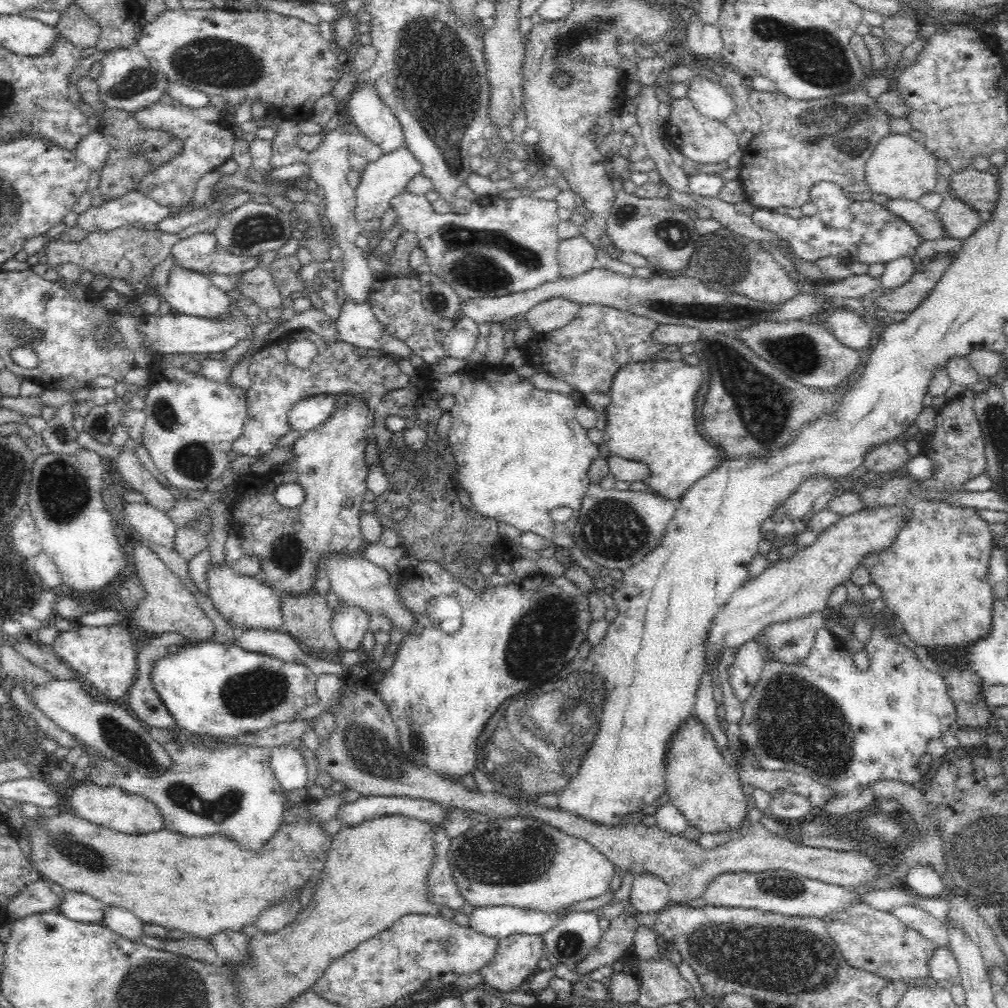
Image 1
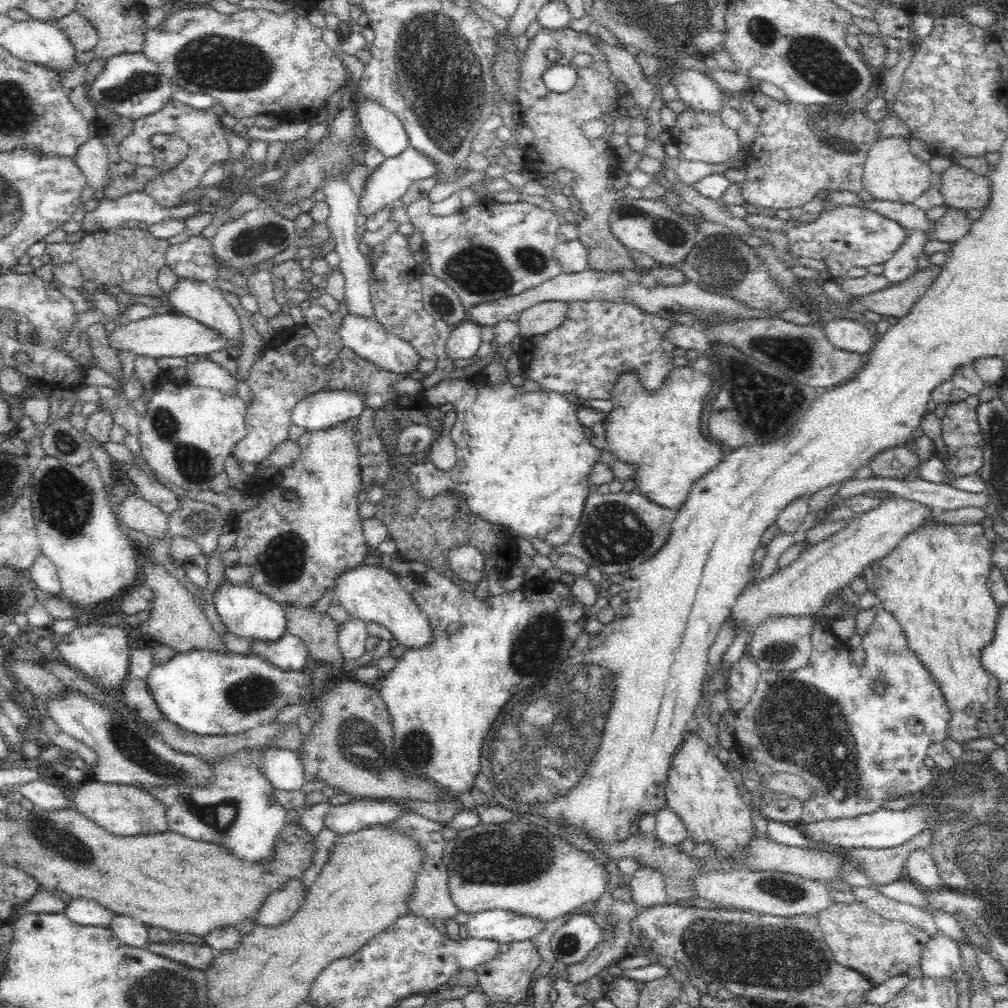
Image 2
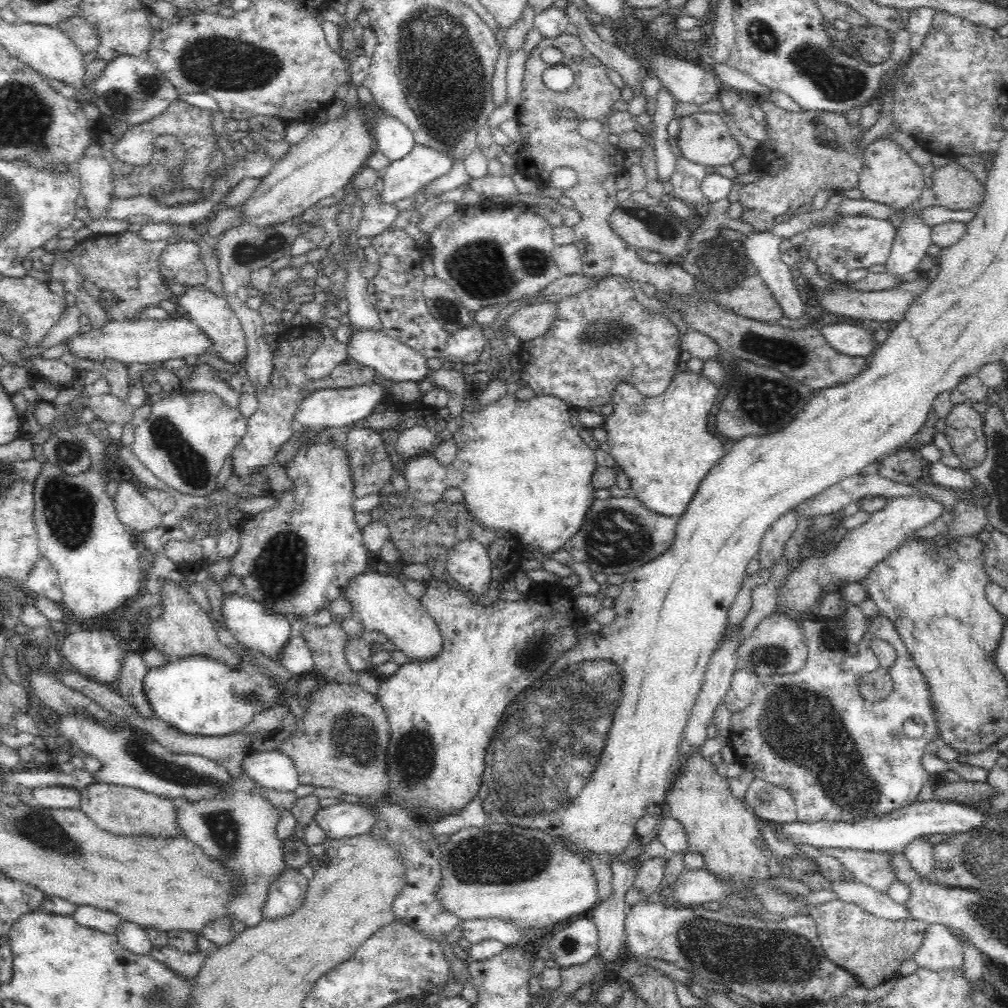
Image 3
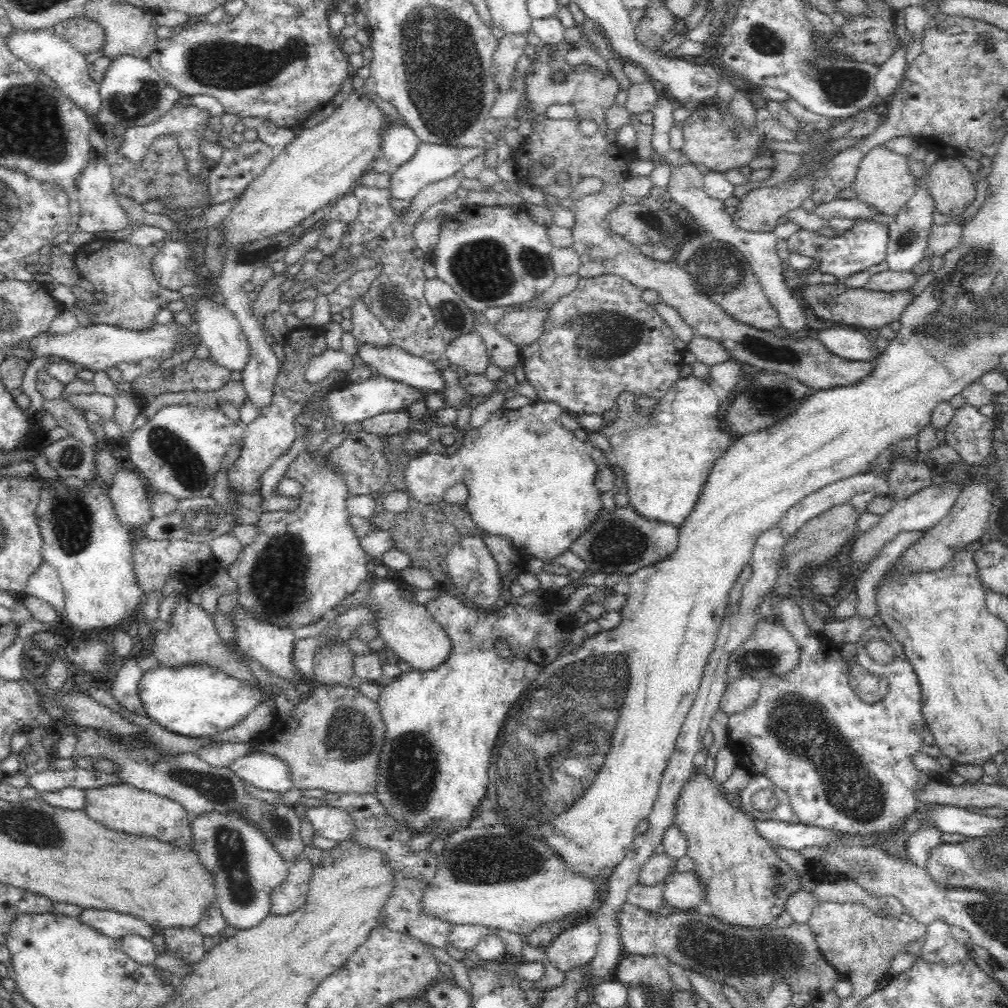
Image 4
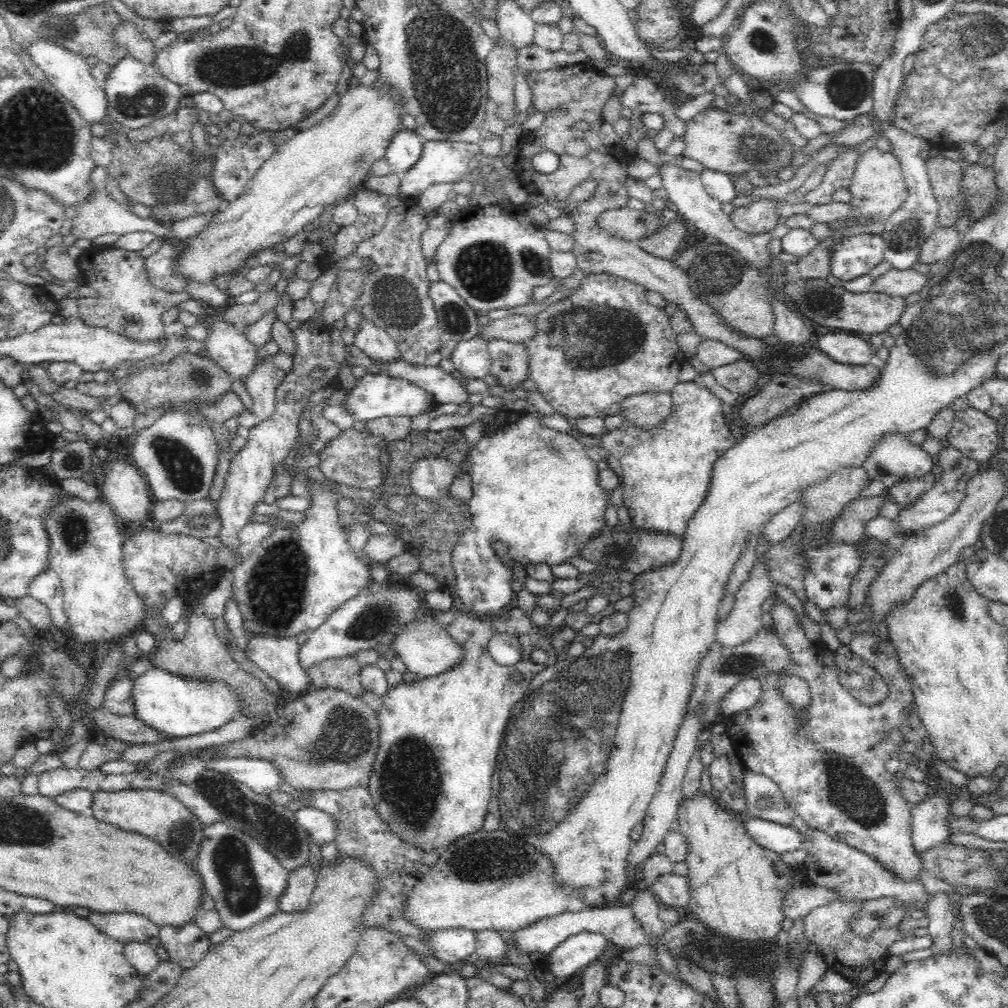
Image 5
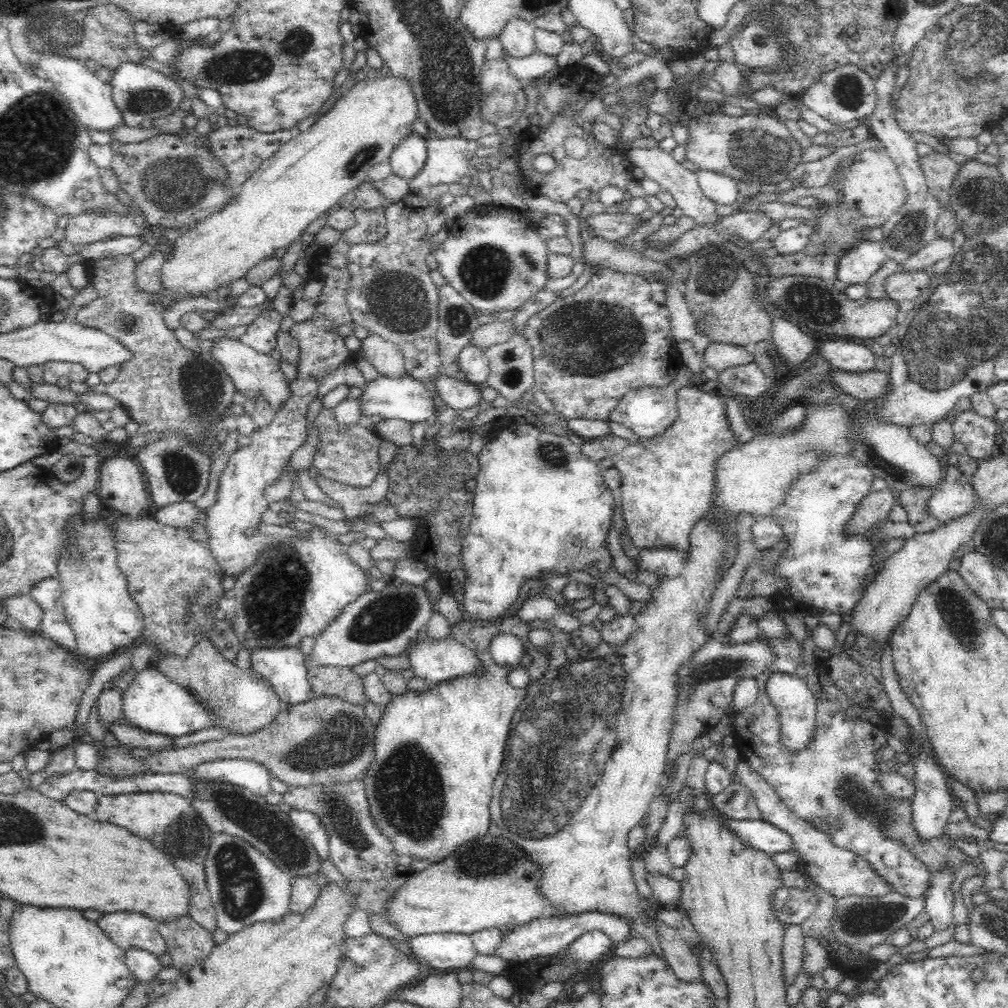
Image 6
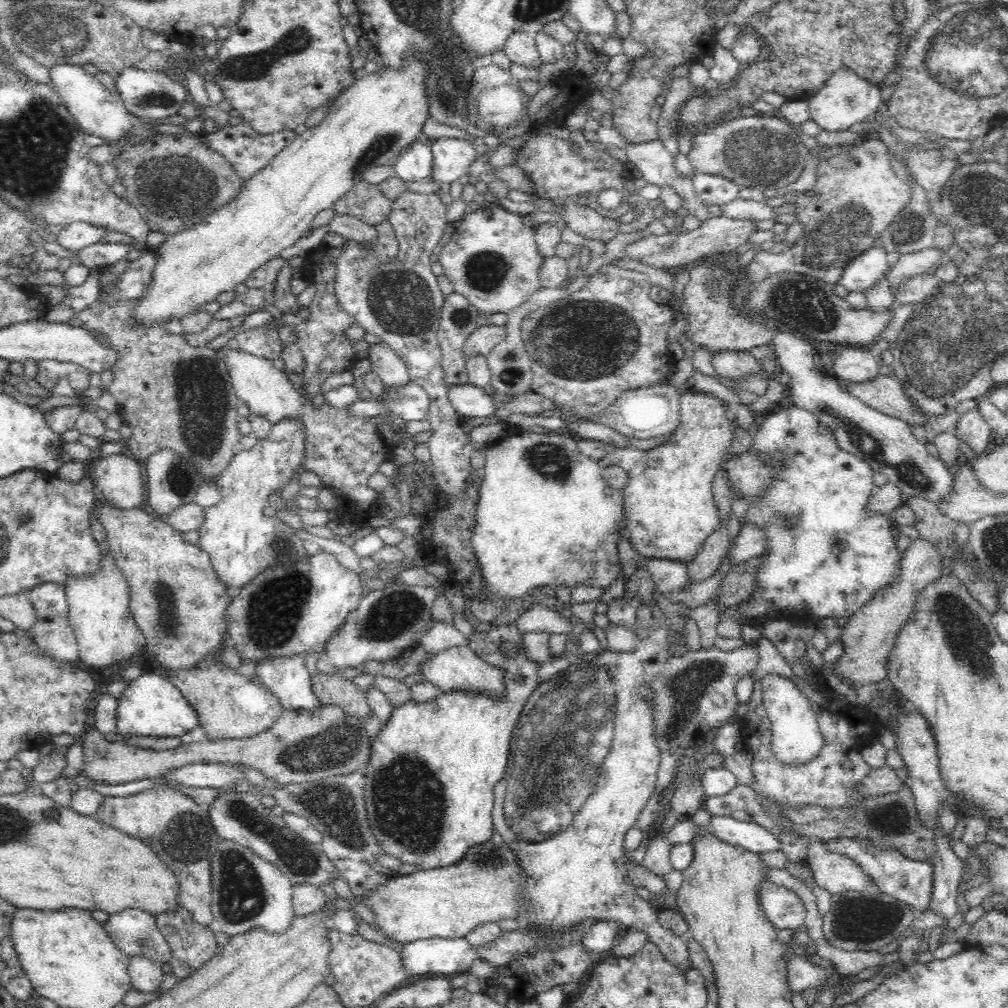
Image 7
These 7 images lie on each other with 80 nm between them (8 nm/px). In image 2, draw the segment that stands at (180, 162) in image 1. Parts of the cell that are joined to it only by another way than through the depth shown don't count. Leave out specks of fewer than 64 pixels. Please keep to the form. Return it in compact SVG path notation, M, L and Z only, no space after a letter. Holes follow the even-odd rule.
M173 98L166 100L166 104L158 109L158 112L152 112L148 116L140 116L140 118L136 119L134 121L134 133L118 146L118 153L122 154L122 159L130 163L149 167L152 164L150 155L152 149L149 141L153 134L156 133L177 134L189 147L182 163L176 164L170 171L166 171L161 176L154 178L144 188L144 191L162 207L180 206L190 202L185 200L185 195L190 190L199 187L204 173L215 163L222 163L231 158L230 142L226 139L225 128L220 121L220 116L214 113L212 107L198 110Z

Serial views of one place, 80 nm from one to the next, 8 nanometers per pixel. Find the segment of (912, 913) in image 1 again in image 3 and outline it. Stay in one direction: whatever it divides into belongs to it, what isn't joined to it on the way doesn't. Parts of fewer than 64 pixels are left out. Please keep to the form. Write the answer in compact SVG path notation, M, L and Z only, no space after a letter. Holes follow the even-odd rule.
M834 881L831 890L838 894L841 902L857 904L876 916L890 920L916 919L906 905L894 903L886 893L880 893L867 884Z

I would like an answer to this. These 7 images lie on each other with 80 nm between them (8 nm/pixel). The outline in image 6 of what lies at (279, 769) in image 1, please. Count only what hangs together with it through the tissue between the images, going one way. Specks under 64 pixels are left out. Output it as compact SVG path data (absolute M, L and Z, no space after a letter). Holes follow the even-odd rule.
M219 759L198 764L189 770L197 780L221 780L250 789L265 797L273 792L270 782L274 777L262 764L243 759Z

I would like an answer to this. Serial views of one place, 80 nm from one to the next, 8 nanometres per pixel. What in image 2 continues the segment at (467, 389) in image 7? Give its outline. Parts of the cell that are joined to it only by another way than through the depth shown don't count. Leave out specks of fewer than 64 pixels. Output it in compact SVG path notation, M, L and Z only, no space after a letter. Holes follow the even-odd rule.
M348 312L340 323L339 333L346 347L351 348L360 358L365 358L368 362L388 372L408 373L410 370L416 370L416 366L420 362L420 355L415 348L406 340L386 332L386 329L374 316L358 316L353 312Z

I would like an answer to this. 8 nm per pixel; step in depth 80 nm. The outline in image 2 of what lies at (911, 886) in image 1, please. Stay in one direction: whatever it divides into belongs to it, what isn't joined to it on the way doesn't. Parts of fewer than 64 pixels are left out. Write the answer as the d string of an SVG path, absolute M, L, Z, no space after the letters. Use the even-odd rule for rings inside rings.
M916 849L907 858L906 878L923 892L938 892L945 887L929 849Z

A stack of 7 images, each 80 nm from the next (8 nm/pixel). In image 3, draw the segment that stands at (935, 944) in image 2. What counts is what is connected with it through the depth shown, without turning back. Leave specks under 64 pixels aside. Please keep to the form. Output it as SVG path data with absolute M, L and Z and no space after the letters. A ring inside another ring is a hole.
M929 925L926 936L916 951L915 962L920 968L941 971L961 968L963 946L946 925Z

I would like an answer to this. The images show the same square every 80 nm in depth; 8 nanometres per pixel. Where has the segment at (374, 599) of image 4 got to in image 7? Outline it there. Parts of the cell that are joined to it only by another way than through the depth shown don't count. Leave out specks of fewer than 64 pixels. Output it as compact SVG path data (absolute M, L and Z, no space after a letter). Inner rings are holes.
M454 646L434 655L426 654L424 660L421 660L419 663L418 669L424 681L426 680L432 683L440 691L482 693L484 695L490 695L494 699L500 699L506 693L503 671L499 670L498 667L492 667L486 662L483 662L468 647Z

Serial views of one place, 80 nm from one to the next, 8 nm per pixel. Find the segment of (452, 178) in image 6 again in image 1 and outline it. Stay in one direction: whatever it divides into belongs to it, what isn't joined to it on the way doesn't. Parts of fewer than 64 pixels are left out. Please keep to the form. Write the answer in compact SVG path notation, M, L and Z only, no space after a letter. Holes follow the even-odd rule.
M401 146L390 153L382 154L380 159L369 162L360 176L359 186L355 189L356 207L354 208L355 220L362 226L372 220L382 220L386 211L390 208L389 203L394 196L401 194L409 181L422 173L422 164L414 158L413 153Z

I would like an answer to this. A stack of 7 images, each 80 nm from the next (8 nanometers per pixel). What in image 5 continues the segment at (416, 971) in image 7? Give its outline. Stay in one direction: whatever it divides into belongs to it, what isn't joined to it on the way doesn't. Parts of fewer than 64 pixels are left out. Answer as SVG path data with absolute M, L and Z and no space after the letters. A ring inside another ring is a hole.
M469 928L437 929L427 938L426 944L434 950L435 957L449 968L449 964L458 965L459 959L475 952L475 934L475 930Z

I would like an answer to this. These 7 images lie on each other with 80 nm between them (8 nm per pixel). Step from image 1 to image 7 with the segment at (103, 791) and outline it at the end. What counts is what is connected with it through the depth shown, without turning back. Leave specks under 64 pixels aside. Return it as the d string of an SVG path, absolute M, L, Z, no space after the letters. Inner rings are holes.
M158 787L128 796L106 796L95 813L95 817L98 821L125 832L128 836L145 841L176 874L180 883L179 903L181 906L190 912L194 920L202 926L215 927L211 911L210 856L221 837L214 831L214 827L208 819L208 811L203 806L196 804L192 798L178 791L168 787Z

